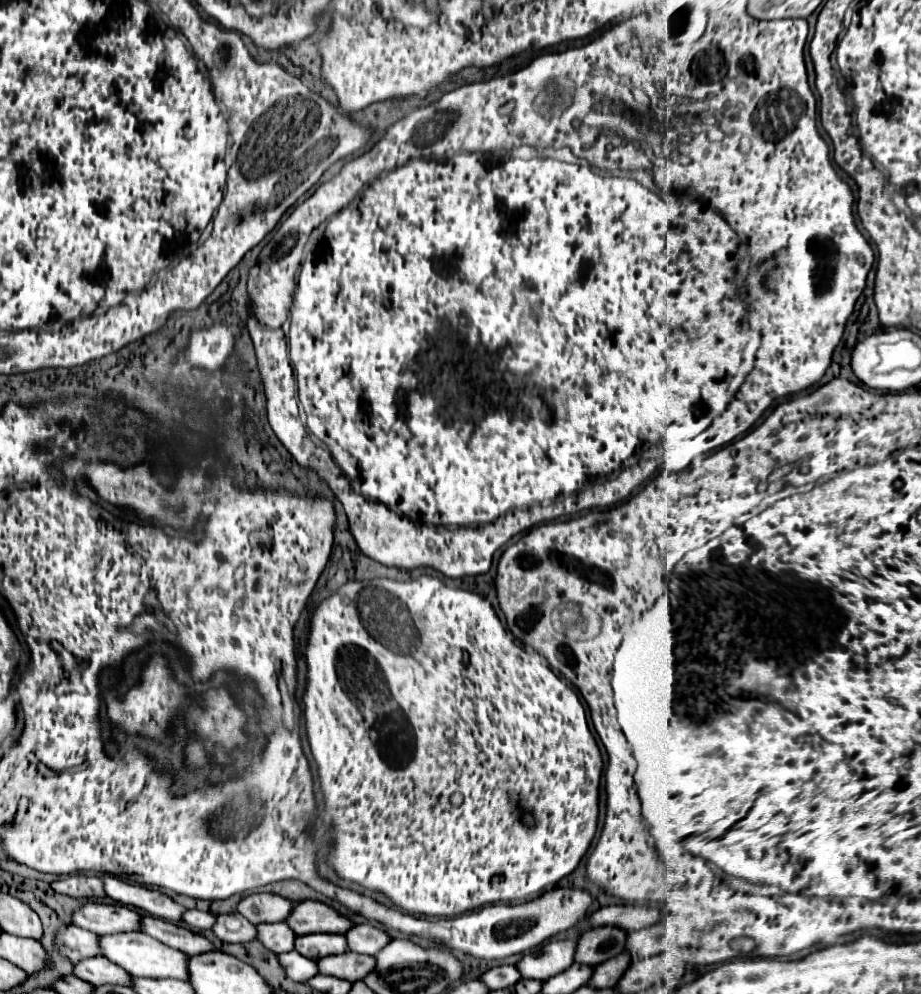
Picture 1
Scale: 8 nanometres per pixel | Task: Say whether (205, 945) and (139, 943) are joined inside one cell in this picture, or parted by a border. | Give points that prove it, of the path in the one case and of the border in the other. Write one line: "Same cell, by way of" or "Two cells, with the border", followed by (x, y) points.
Two cells, with the border (140, 931), (156, 938), (159, 942), (170, 946), (172, 949), (180, 950), (188, 957)

